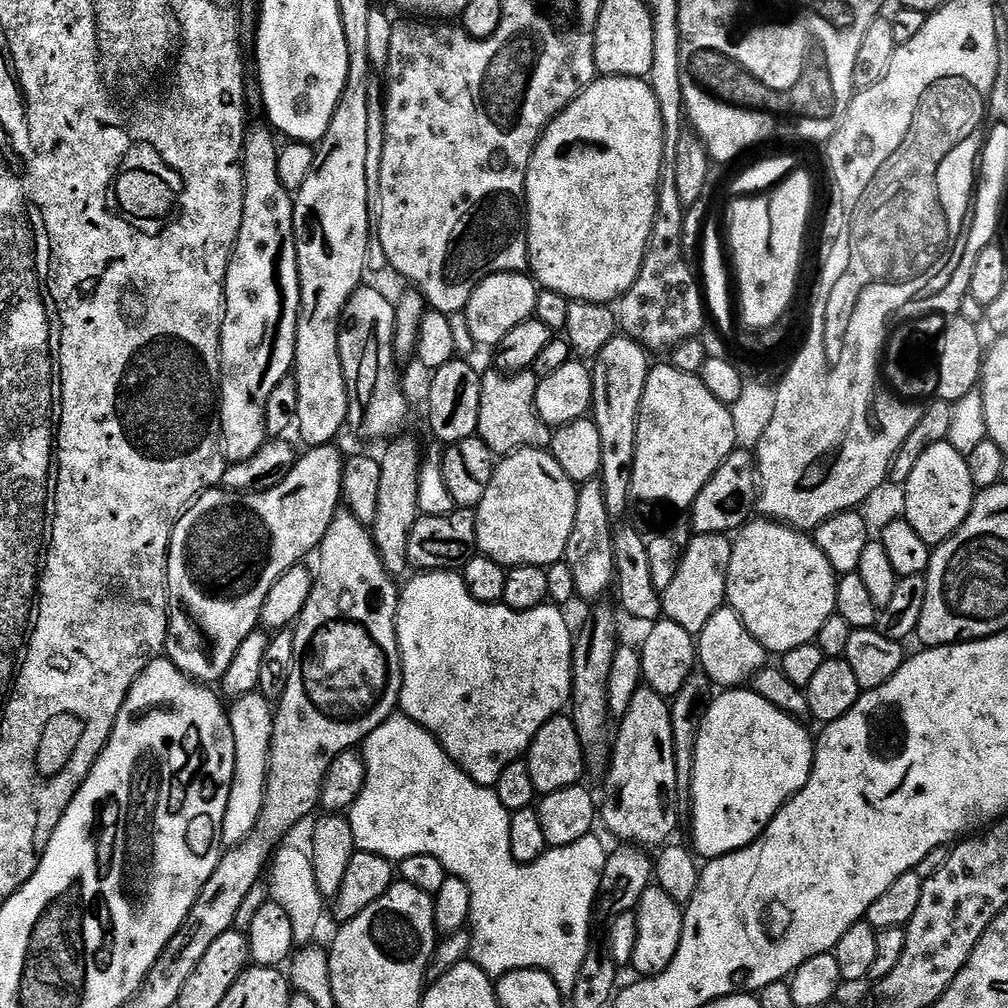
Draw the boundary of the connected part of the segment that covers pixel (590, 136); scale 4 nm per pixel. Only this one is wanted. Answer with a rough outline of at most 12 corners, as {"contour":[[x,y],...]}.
{"contour":[[600,76],[536,143],[528,267],[569,302],[634,286],[664,119]]}

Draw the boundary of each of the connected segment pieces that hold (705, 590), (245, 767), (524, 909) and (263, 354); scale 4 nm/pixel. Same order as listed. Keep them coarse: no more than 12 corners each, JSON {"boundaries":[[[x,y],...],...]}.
{"boundaries":[[[732,540],[687,541],[662,612],[699,637],[725,607]],[[259,690],[228,708],[234,778],[221,845],[264,809],[274,708]],[[418,722],[362,745],[361,851],[438,858],[470,959],[571,994],[608,852],[532,864],[510,814]],[[271,127],[244,137],[224,275],[228,464],[268,436],[296,362],[294,196]]]}

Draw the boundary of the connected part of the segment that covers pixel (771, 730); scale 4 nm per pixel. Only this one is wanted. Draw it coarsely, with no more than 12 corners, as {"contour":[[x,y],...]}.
{"contour":[[751,690],[711,701],[692,844],[753,844],[806,786],[813,737]]}

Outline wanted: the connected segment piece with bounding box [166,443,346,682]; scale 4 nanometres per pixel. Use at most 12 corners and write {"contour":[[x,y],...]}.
{"contour":[[344,455],[213,486],[168,547],[167,659],[223,681],[270,590],[319,549]]}

